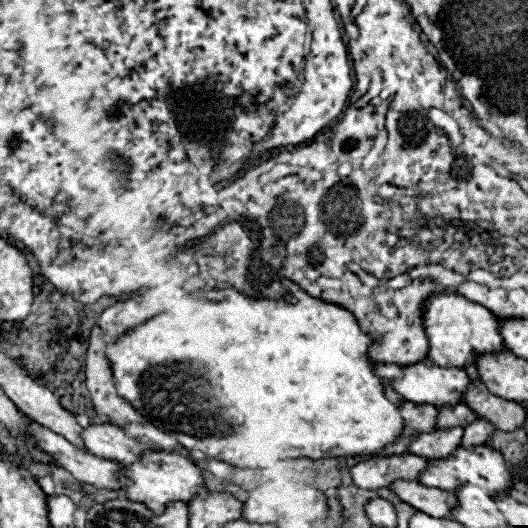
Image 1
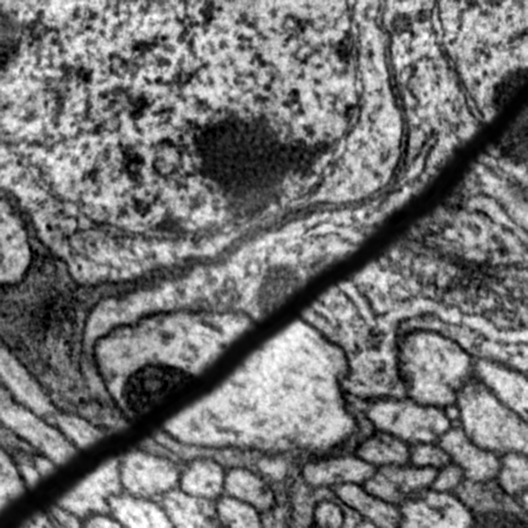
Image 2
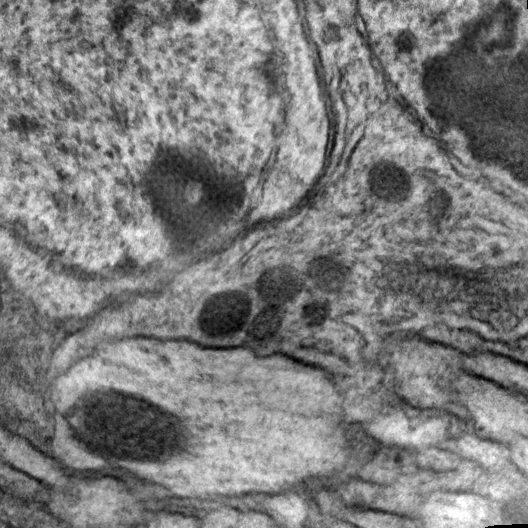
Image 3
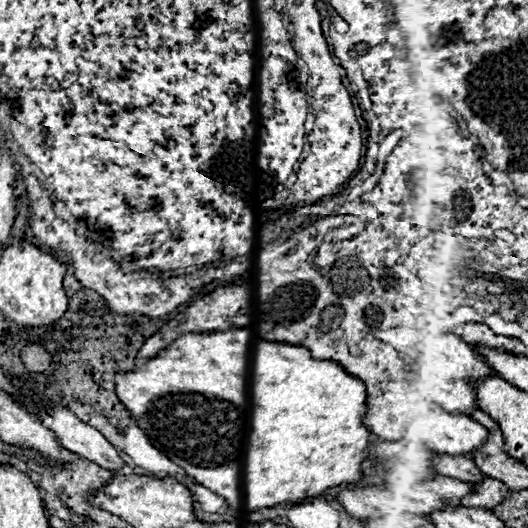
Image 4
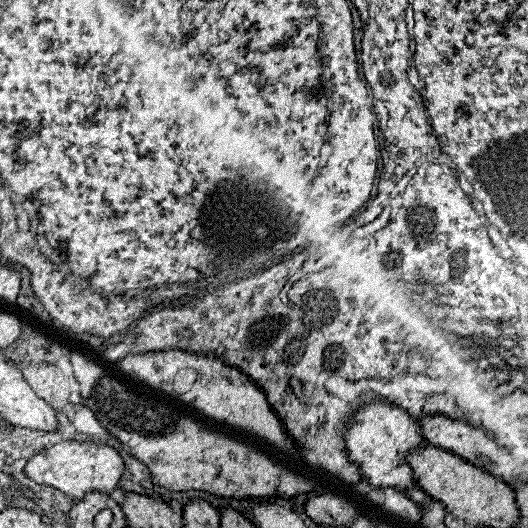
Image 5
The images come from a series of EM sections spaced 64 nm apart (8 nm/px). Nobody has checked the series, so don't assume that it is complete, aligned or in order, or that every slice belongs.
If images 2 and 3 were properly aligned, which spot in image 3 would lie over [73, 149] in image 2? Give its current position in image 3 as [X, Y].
[44, 198]

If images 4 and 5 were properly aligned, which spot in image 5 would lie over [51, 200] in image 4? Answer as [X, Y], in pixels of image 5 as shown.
[12, 212]

